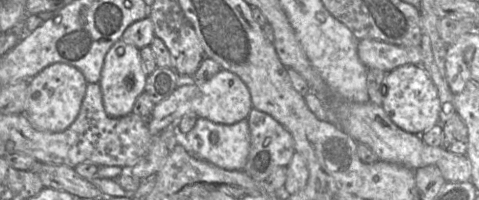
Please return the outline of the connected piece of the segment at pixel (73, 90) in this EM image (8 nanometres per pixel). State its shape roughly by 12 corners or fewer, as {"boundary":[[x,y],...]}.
{"boundary":[[54,63],[29,80],[24,115],[40,131],[77,118],[88,82]]}

